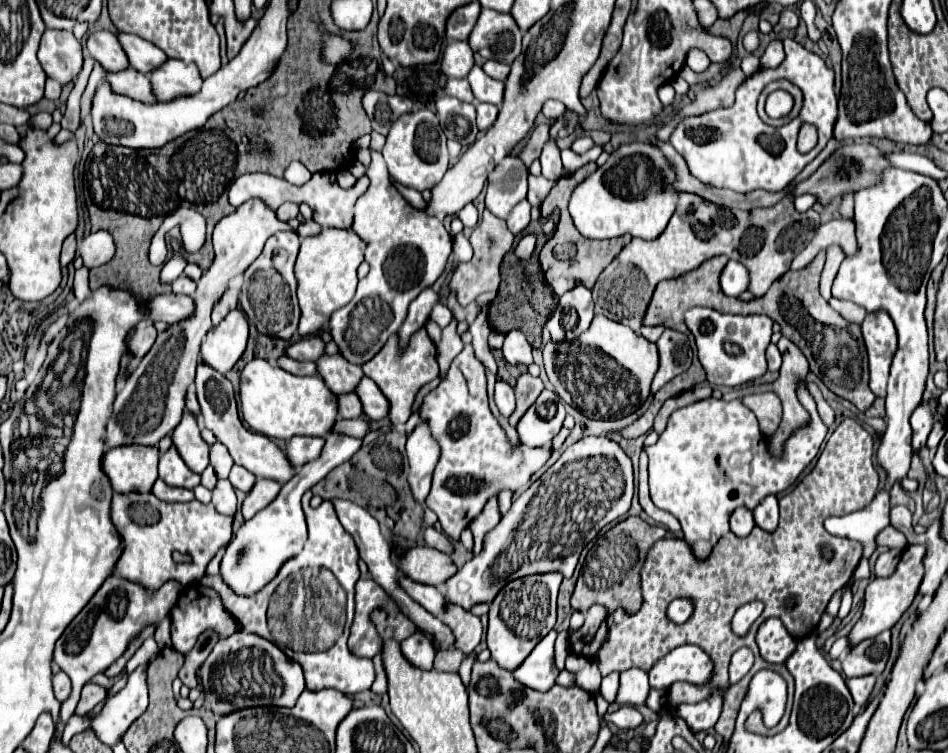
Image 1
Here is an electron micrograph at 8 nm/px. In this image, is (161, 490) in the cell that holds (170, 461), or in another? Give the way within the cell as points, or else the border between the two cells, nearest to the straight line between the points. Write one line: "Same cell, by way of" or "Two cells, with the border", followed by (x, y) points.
Two cells, with the border (158, 478), (161, 478), (161, 480), (164, 480), (167, 484), (170, 484), (171, 486), (188, 488), (189, 490), (193, 490)

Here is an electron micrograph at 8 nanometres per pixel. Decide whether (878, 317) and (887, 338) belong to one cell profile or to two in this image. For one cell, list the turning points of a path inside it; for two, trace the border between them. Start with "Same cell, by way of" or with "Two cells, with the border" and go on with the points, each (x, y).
Same cell, by way of (888, 327)

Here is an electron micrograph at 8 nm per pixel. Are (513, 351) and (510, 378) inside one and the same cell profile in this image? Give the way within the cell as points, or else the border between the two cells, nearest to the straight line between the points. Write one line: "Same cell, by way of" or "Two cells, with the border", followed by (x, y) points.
Two cells, with the border (501, 349), (502, 357), (504, 357), (504, 359), (509, 364), (525, 365), (527, 367)

